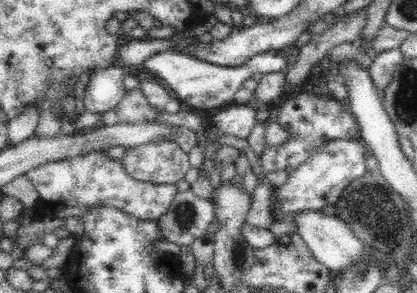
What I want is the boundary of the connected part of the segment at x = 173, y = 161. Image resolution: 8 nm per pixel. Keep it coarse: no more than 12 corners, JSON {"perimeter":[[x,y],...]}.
{"perimeter":[[177,142],[131,147],[121,159],[131,177],[173,184],[189,167]]}

